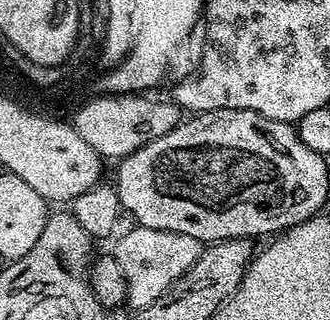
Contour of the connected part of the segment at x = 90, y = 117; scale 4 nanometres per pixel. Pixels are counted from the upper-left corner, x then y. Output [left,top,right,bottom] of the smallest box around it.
[70,94,182,161]

